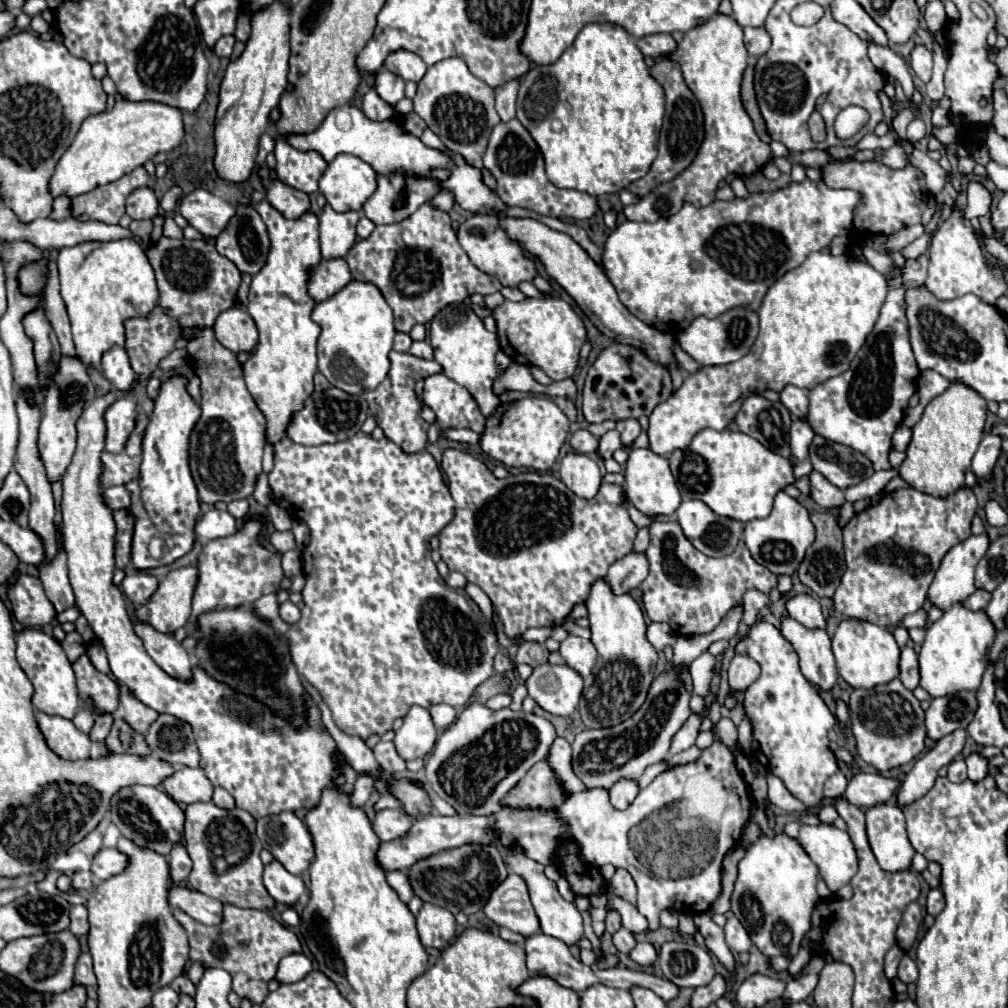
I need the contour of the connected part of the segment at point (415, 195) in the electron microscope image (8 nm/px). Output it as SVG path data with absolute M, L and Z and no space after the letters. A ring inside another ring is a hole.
M400 172L390 174L390 176L378 176L378 188L366 200L362 210L374 224L402 222L414 210L418 210L424 202L432 200L442 190L442 188L438 188L438 180L446 180L446 176L450 176L450 172L434 172L434 176L426 176L426 180L422 180L422 176L406 176L406 174L400 174Z

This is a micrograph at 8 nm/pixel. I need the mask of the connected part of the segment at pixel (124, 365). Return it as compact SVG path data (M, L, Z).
M120 346L110 348L104 356L102 356L102 372L104 376L112 382L114 388L118 390L130 390L132 380L134 380L134 372L130 368L130 360L126 356L126 350Z

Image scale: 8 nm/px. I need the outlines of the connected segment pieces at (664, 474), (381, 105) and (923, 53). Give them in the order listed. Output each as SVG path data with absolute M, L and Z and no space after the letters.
M634 448L630 450L630 458L626 462L626 474L624 474L624 488L630 498L630 502L644 514L664 514L672 516L680 506L680 492L676 488L676 480L670 472L670 460L668 456L658 456L650 452L650 448Z
M370 88L370 90L364 94L364 98L362 98L362 112L366 114L366 118L378 120L378 122L390 120L390 118L394 116L394 108L392 108L390 104L386 104L386 102L378 96L378 92L376 92L374 88Z
M920 44L914 46L914 50L910 54L910 64L912 64L914 74L922 82L930 82L930 78L932 78L932 54L924 46L920 46Z

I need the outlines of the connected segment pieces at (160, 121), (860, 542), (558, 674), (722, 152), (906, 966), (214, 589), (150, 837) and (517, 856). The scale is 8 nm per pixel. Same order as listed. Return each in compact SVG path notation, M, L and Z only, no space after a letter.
M118 100L112 110L90 116L82 122L72 146L60 158L50 180L54 196L68 194L70 198L86 194L96 186L104 186L142 166L158 152L174 150L184 138L182 110L160 102L130 102Z
M904 488L884 494L876 506L870 506L864 512L856 514L844 526L846 572L840 580L840 586L836 588L834 608L846 618L866 620L890 630L896 628L896 624L900 624L900 620L906 614L912 614L918 608L922 608L930 582L940 566L940 560L952 546L960 544L972 534L970 526L976 512L978 512L978 502L970 488L960 488L948 498L934 498L914 488Z
M548 662L536 666L526 680L528 694L542 710L554 716L570 716L576 710L582 696L582 684L582 676L570 666L550 666Z
M716 14L704 24L698 24L692 30L688 30L684 34L684 40L678 44L678 50L670 54L670 60L680 64L688 88L694 92L702 106L706 136L698 150L698 156L682 174L678 174L670 182L660 184L638 204L626 206L622 210L622 214L628 220L654 222L658 218L676 214L686 202L698 208L712 204L720 180L724 180L728 174L754 174L772 158L770 146L764 144L754 132L752 120L746 114L740 100L740 82L748 60L748 52L742 38L742 26L732 16Z
M906 954L902 960L900 960L900 968L898 968L898 978L906 984L910 982L916 982L918 980L918 968L916 968L916 962Z
M256 518L244 520L242 528L226 538L216 538L202 548L202 554L196 562L198 582L192 598L192 616L184 628L174 632L174 638L182 642L190 630L196 628L196 618L202 612L220 610L220 608L236 608L240 604L252 604L260 596L276 592L282 574L282 554L270 552L258 542L258 534L262 530L262 522Z
M128 786L122 788L112 796L110 802L110 814L112 822L118 826L122 836L134 840L138 846L152 848L154 852L168 856L172 850L172 844L182 840L184 830L184 812L178 808L178 804L160 788L154 786Z
M498 846L498 848L500 848L500 854L506 858L510 870L512 870L514 874L520 874L520 876L526 880L528 890L530 890L532 906L534 906L536 916L538 916L538 920L540 920L540 930L542 930L542 934L554 936L554 938L562 940L566 946L574 946L574 944L584 936L584 924L582 924L582 916L580 916L578 908L576 908L572 902L566 902L566 900L558 894L556 884L550 882L550 880L544 876L544 872L542 872L544 868L542 868L538 862L526 858L520 848L516 848L516 846L514 846L514 848L502 848L502 846Z

